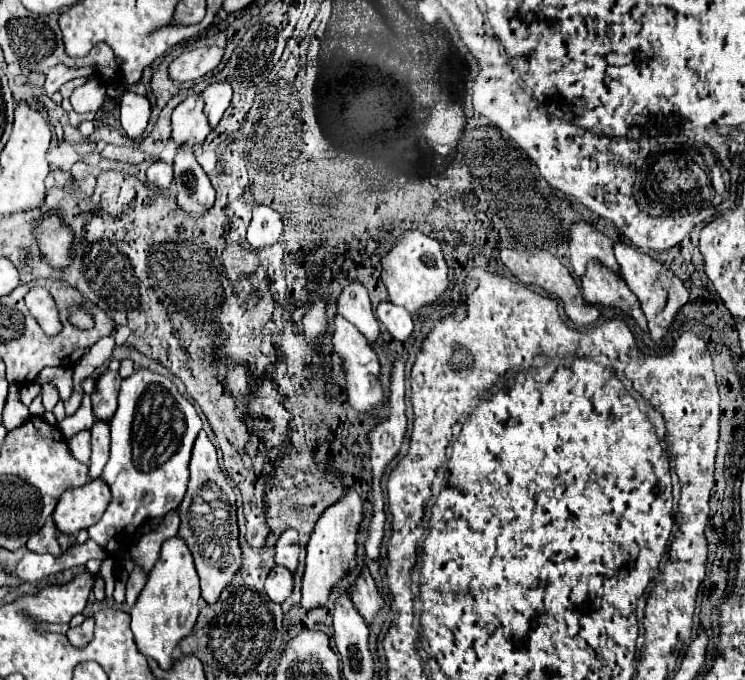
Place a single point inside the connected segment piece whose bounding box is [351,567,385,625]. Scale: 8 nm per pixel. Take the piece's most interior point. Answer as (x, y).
(364, 594)

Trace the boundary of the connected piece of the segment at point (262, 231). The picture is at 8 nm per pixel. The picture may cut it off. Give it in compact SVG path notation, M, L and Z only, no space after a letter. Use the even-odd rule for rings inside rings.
M255 205L253 219L251 219L251 225L247 229L247 241L255 249L259 249L259 247L275 245L279 241L281 233L283 233L281 215L267 205Z

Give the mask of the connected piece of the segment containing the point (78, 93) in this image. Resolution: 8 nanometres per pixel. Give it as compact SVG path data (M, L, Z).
M91 75L85 85L77 87L71 95L71 105L77 113L95 113L105 101L105 81L99 75Z

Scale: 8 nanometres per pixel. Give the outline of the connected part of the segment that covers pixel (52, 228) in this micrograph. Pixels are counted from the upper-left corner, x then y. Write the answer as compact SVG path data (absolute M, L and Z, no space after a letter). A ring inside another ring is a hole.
M49 215L35 231L41 255L53 267L67 267L71 263L73 233L61 225L59 215Z

